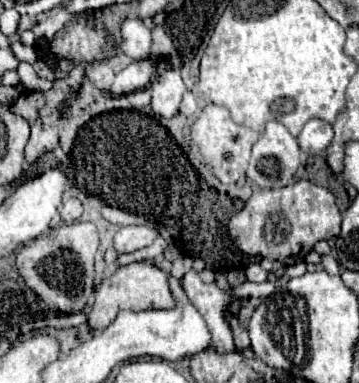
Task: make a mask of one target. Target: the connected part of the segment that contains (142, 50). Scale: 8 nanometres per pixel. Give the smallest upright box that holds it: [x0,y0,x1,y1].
[120,18,152,60]

